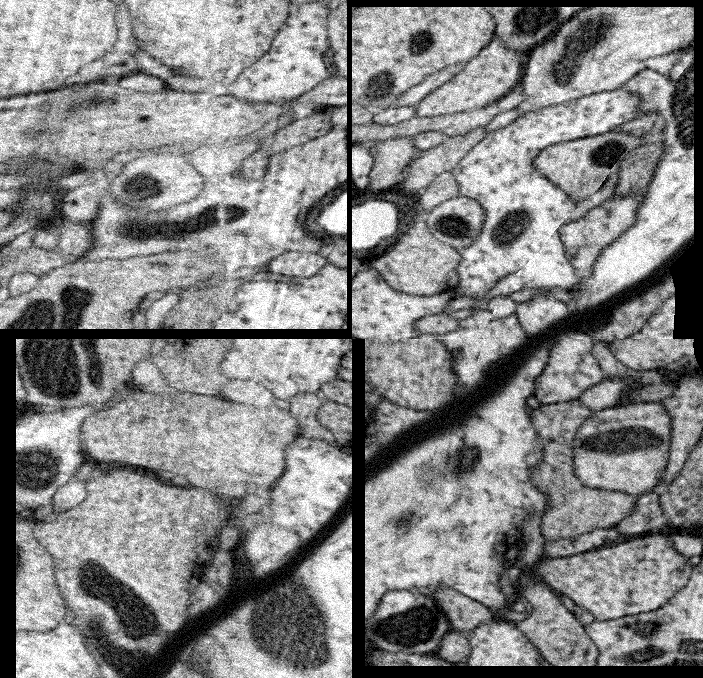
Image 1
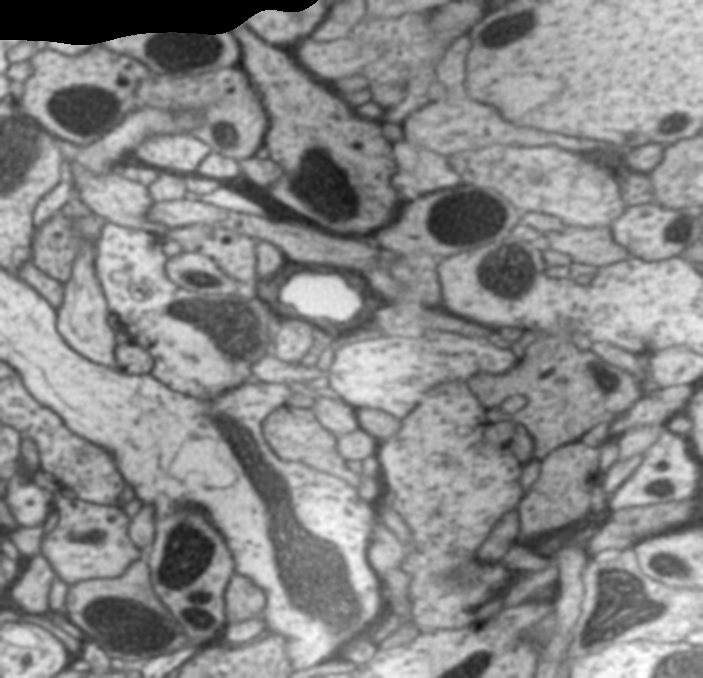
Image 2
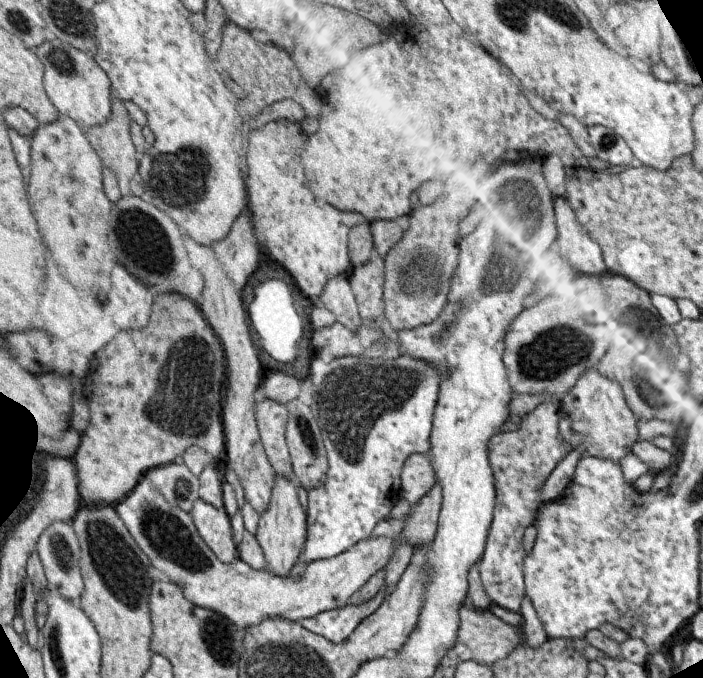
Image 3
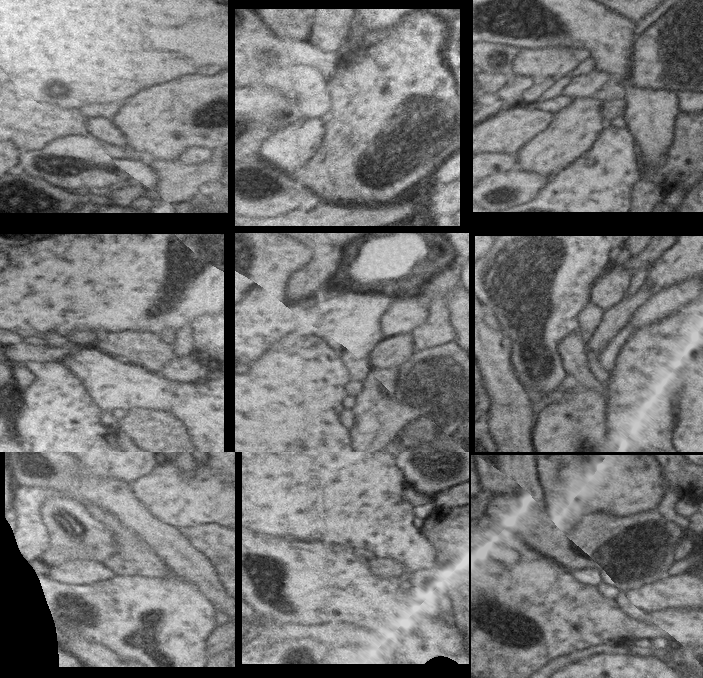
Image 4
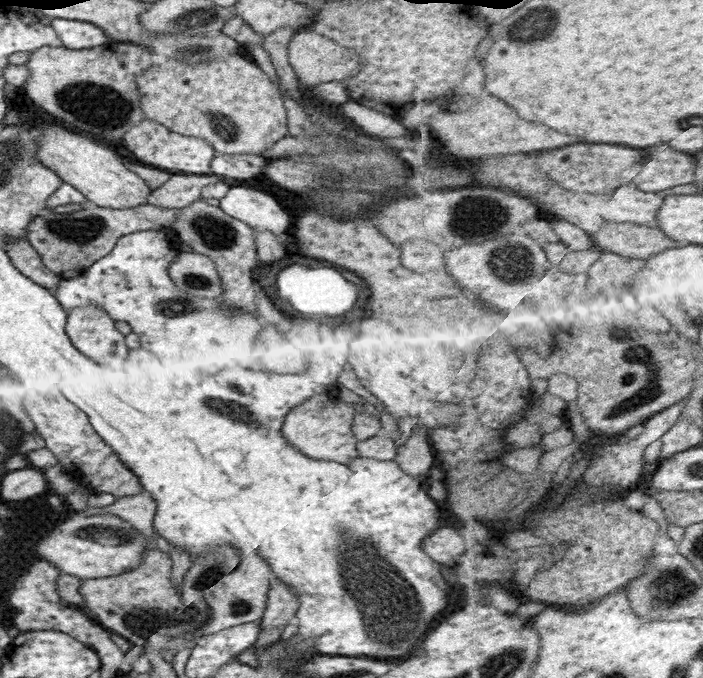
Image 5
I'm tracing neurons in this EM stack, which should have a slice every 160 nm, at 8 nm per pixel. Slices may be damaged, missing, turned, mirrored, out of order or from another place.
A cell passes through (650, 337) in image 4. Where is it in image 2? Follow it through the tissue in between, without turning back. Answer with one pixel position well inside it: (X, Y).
(89, 472)

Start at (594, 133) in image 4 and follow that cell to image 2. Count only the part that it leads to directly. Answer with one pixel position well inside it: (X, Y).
(117, 200)

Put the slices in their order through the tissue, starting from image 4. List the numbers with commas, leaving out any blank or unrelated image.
4, 3, 2, 5, 1

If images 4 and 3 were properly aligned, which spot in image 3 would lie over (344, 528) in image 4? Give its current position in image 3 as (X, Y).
(514, 102)

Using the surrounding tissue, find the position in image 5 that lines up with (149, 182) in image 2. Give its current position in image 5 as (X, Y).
(157, 185)

